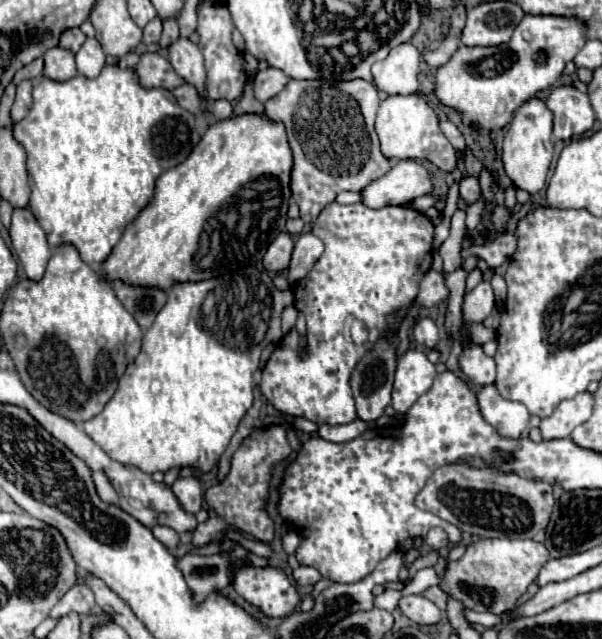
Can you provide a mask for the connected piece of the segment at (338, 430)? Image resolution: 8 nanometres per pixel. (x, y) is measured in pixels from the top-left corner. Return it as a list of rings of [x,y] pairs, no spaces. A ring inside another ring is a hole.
[[[356,419],[348,425],[330,426],[322,424],[318,427],[318,435],[326,441],[332,441],[332,443],[346,443],[346,441],[352,441],[354,437],[358,437],[360,433],[364,433],[366,429],[368,429],[368,423]]]

